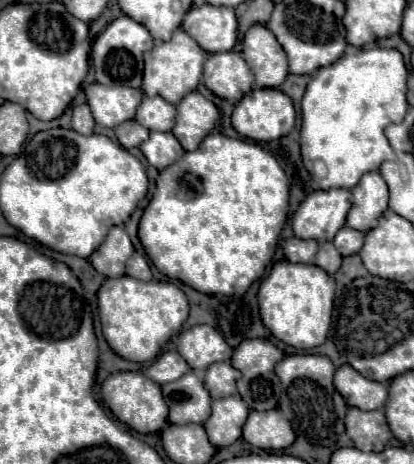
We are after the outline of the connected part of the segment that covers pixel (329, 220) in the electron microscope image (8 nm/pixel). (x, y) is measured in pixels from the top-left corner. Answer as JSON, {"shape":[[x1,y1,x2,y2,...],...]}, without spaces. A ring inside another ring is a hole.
{"shape":[[333,188,333,190,317,190,317,192,311,192,301,202,301,206,297,208,297,212,293,214,291,228,293,228,295,236,301,238,301,240,313,238,317,242,329,242,329,240,333,240,333,236,337,234,337,230,345,226,345,218,347,218,349,208,351,208,351,192,349,190]]}

